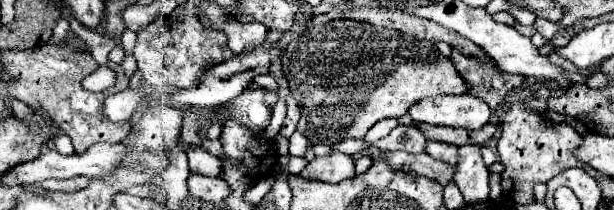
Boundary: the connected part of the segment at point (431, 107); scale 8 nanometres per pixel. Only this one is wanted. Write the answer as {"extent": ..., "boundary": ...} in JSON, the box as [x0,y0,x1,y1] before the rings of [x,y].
{"extent":[409,94,491,130],"boundary":[[[473,94],[461,96],[439,96],[439,98],[423,98],[411,106],[409,116],[415,122],[431,124],[431,126],[455,126],[467,130],[479,130],[489,122],[491,110]]]}

